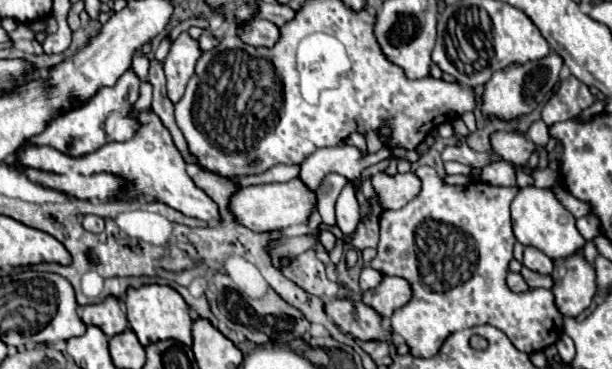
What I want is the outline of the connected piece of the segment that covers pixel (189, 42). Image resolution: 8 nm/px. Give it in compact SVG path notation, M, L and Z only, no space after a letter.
M186 31L172 41L170 53L164 59L164 71L168 79L168 97L172 103L178 103L184 95L188 79L194 75L194 65L200 59L202 51L196 39L192 39Z

